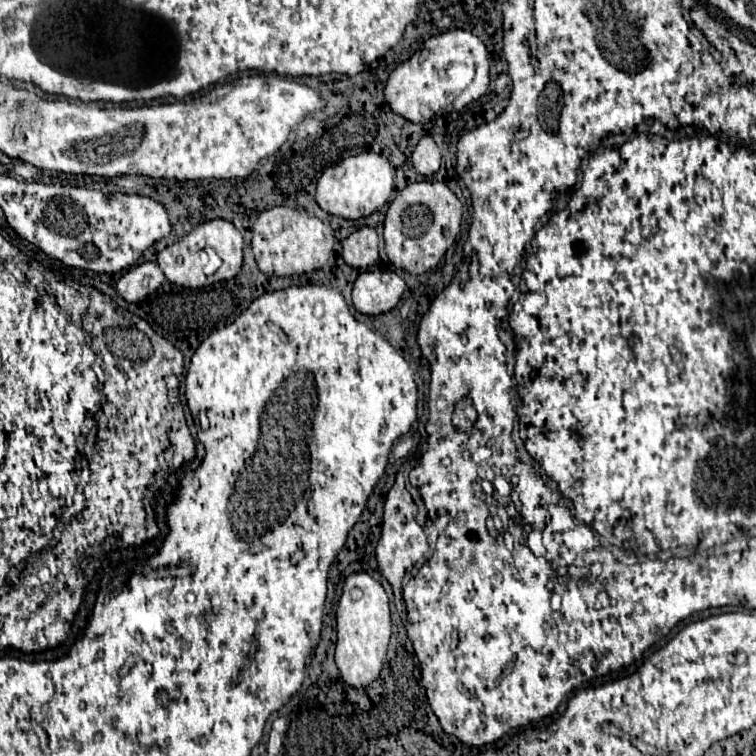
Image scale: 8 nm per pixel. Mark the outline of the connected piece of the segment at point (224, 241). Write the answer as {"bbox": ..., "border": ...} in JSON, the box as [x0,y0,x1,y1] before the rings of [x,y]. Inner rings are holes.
{"bbox":[157,219,243,289],"border":[[[211,219],[205,221],[201,225],[197,225],[185,239],[165,247],[159,255],[157,255],[157,263],[163,269],[165,277],[179,285],[179,287],[189,287],[189,289],[197,289],[197,287],[205,287],[211,285],[215,281],[225,281],[225,279],[233,279],[243,263],[243,235],[235,229],[233,223],[225,221],[225,219]],[[213,247],[215,253],[221,257],[223,265],[217,269],[217,273],[213,273],[211,277],[205,275],[205,265],[207,265],[207,253],[205,249]]]}

